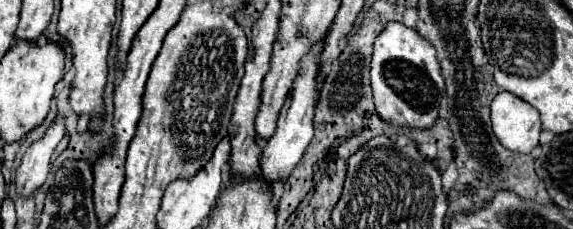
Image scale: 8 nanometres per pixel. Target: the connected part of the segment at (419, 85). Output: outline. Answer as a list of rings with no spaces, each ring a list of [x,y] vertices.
[[[391,22],[375,40],[375,52],[371,60],[371,88],[373,104],[381,120],[393,126],[405,126],[411,130],[427,130],[439,118],[441,100],[445,94],[445,80],[435,46],[407,28],[401,22]]]

